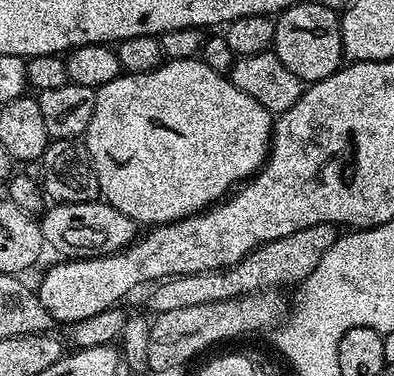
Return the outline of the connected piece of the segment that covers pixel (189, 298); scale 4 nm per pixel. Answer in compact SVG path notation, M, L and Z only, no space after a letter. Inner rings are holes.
M316 225L315 227L303 227L303 231L291 231L291 235L283 235L283 239L275 239L268 241L266 245L258 245L257 248L252 249L242 261L234 265L227 265L224 269L205 269L201 273L183 273L179 277L166 277L160 283L152 286L153 294L149 297L150 314L156 315L159 313L166 313L167 311L180 311L183 307L199 307L199 303L215 303L216 301L230 301L236 297L246 297L252 293L260 293L262 291L273 291L278 287L285 287L281 285L293 285L292 287L300 286L302 281L307 279L307 275L311 275L311 271L315 271L315 267L319 267L319 259L323 259L323 255L327 255L327 251L331 251L331 247L337 241L339 236L339 229L336 225Z

